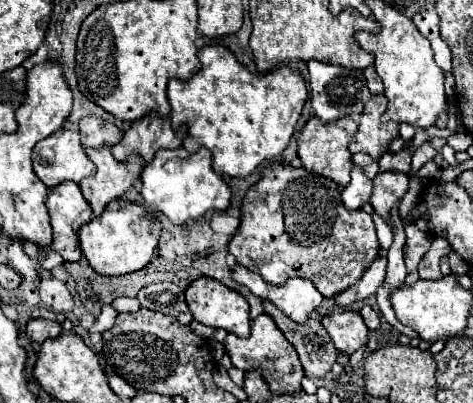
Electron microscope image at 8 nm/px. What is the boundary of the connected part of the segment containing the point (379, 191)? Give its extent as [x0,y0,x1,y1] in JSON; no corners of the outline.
[371,172,409,220]

